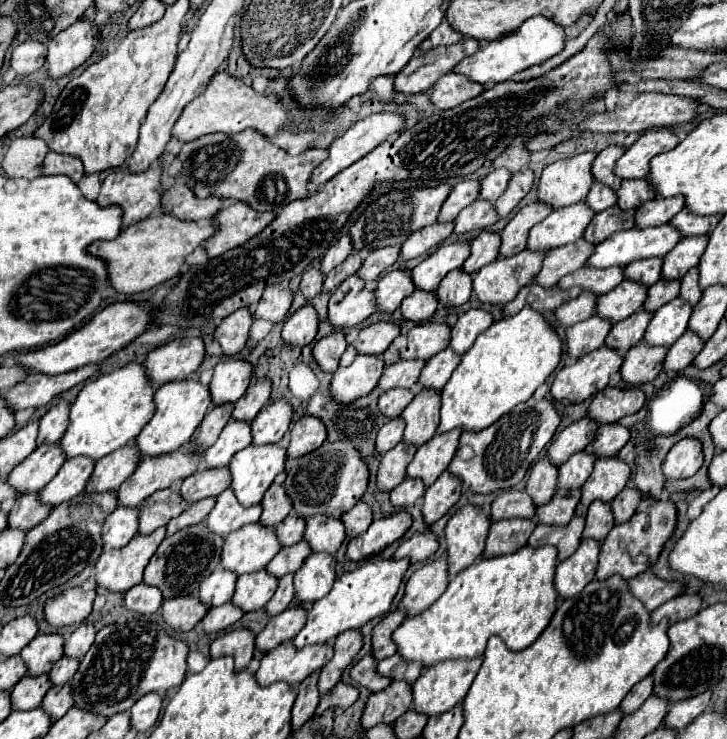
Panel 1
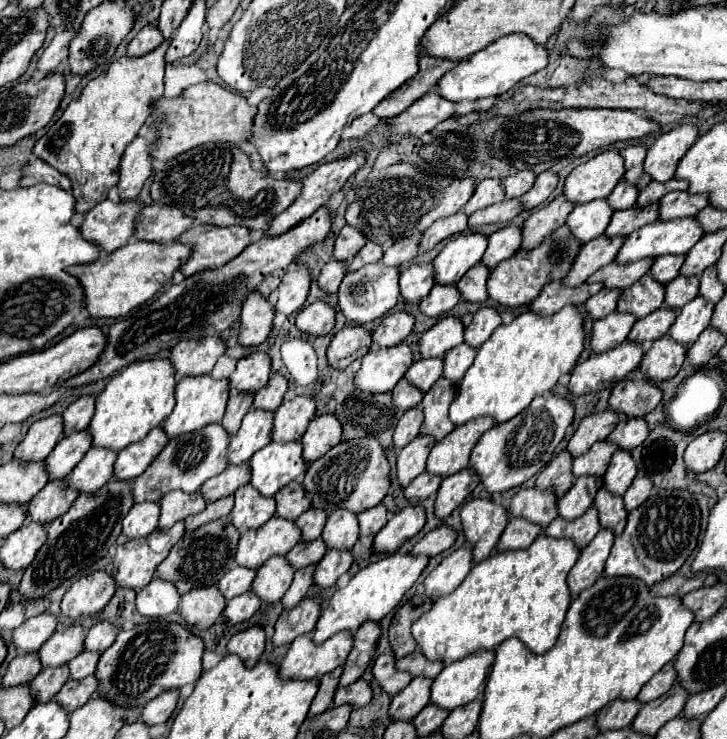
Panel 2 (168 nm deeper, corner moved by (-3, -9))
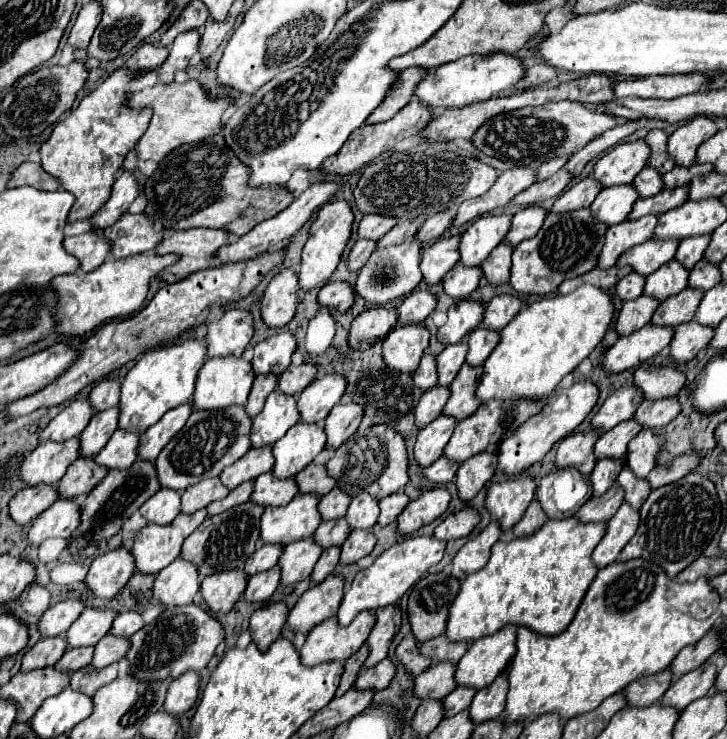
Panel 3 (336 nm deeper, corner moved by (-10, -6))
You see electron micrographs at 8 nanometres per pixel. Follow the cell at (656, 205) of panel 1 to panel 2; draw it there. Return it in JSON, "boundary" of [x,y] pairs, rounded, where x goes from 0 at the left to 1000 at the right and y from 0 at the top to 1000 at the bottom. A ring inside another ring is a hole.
{"boundary":[[[945,257],[934,260],[920,260],[909,268],[909,292],[912,298],[926,298],[926,295],[945,295],[956,292],[961,284],[967,284],[975,276],[972,263],[950,263]]]}

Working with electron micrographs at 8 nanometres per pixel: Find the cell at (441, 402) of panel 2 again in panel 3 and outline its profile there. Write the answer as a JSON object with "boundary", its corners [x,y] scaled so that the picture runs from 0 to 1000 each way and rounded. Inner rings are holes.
{"boundary":[[[635,494],[627,513],[619,518],[619,540],[611,548],[608,562],[619,562],[627,570],[641,567],[644,562],[649,562],[657,553],[657,543],[652,537],[657,513],[663,507],[663,497],[646,497],[646,494]]]}

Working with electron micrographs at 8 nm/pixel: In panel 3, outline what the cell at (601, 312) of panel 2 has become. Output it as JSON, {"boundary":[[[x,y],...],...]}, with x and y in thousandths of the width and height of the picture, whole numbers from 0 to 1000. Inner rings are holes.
{"boundary":[[[867,369],[853,383],[847,383],[845,396],[853,407],[867,407],[883,399],[883,388],[886,388],[886,375],[878,369]]]}

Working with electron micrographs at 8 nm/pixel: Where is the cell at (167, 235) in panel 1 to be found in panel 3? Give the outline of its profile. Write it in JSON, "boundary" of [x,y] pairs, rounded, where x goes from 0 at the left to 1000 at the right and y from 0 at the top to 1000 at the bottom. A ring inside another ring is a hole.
{"boundary":[[[190,342],[171,350],[149,350],[135,364],[124,369],[96,369],[83,372],[72,378],[74,391],[83,399],[83,418],[77,432],[77,448],[94,451],[94,453],[116,453],[127,448],[129,442],[140,440],[143,434],[173,429],[184,421],[190,421],[204,399],[206,380],[217,375],[217,369],[226,361],[234,361],[239,353],[245,353],[242,345],[215,345],[215,342]]]}

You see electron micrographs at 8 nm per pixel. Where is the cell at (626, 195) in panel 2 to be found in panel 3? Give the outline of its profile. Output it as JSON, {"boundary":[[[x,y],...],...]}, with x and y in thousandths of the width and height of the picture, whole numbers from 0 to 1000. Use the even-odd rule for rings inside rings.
{"boundary":[[[886,226],[875,237],[875,242],[872,242],[869,250],[872,250],[872,256],[878,258],[880,267],[894,267],[894,264],[902,264],[905,258],[911,258],[911,242],[908,242],[908,237],[900,229],[894,229],[894,226]]]}

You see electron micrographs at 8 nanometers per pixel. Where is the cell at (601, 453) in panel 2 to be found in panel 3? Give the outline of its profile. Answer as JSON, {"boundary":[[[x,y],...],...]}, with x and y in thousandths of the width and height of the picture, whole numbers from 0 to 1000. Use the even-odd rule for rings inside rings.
{"boundary":[[[858,570],[847,578],[842,578],[839,583],[828,586],[823,594],[820,594],[820,602],[817,602],[817,616],[820,621],[856,621],[858,613],[861,613],[861,605],[867,599],[869,591],[875,591],[880,586],[880,575],[875,570]]]}

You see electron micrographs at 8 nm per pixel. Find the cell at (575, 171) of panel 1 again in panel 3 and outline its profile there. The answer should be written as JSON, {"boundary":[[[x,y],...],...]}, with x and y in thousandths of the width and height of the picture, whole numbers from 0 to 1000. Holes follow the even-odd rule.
{"boundary":[[[886,191],[853,194],[845,202],[839,202],[839,207],[834,207],[828,215],[820,218],[814,240],[828,253],[864,250],[889,226],[891,210],[894,202]]]}

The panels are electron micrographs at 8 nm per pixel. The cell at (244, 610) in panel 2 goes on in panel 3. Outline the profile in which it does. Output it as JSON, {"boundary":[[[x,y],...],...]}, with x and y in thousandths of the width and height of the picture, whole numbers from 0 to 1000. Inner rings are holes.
{"boundary":[[[374,767],[366,775],[355,775],[349,781],[341,783],[338,800],[336,800],[336,811],[341,816],[360,816],[369,813],[374,808],[374,802],[382,794],[382,783],[385,783],[385,773],[382,767]]]}

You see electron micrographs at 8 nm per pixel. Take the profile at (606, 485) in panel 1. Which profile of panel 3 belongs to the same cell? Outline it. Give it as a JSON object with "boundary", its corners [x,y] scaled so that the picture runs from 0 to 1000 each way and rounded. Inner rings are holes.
{"boundary":[[[883,581],[864,602],[864,613],[861,613],[864,635],[878,648],[886,648],[900,632],[900,618],[905,608],[908,608],[908,591],[902,591],[897,581]]]}

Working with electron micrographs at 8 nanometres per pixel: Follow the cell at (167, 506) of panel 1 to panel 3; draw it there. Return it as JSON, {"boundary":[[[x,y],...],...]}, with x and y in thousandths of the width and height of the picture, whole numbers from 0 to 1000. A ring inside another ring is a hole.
{"boundary":[[[300,645],[281,648],[281,651],[253,662],[248,694],[267,694],[272,689],[281,689],[292,678],[308,675],[311,670],[314,670],[314,662],[308,662],[308,656],[303,654]]]}

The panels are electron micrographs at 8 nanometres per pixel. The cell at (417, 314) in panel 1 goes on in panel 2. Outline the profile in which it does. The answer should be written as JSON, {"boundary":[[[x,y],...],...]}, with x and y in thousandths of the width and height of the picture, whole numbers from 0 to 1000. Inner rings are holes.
{"boundary":[[[598,384],[587,403],[579,406],[579,422],[587,428],[609,428],[634,406],[634,395],[626,384]]]}

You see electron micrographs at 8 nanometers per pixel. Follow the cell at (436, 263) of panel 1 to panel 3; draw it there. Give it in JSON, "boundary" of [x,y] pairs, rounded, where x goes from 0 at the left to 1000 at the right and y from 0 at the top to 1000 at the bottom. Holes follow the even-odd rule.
{"boundary":[[[666,291],[652,299],[633,321],[633,356],[657,361],[674,340],[691,329],[702,310],[702,291]]]}

